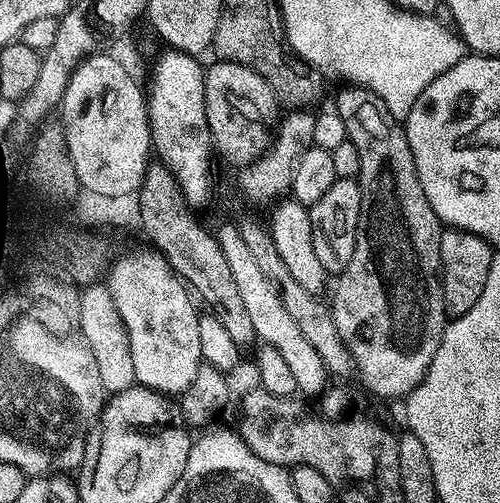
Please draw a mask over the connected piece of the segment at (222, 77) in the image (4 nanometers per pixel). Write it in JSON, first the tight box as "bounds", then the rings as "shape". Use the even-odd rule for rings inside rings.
{"bounds":[203,60,279,166],"shape":[[[220,60],[214,63],[203,77],[212,147],[227,162],[235,162],[237,166],[251,164],[270,148],[279,121],[278,100],[269,84],[250,65]]]}

